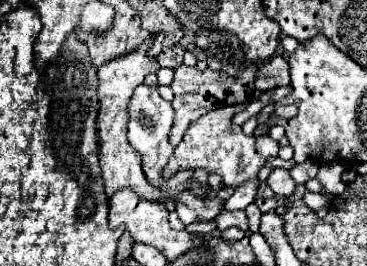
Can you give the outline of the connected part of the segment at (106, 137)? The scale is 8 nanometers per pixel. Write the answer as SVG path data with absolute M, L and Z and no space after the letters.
M144 43L134 53L126 53L120 59L116 57L112 61L106 61L98 69L98 79L100 79L100 87L98 87L98 95L100 95L100 111L98 111L100 167L102 167L102 177L104 177L108 197L112 197L112 193L116 193L122 187L132 187L144 199L150 199L150 201L162 199L160 189L146 181L144 171L142 171L140 153L136 153L136 149L132 149L132 145L128 143L128 131L126 131L128 101L130 101L134 89L144 83L144 77L148 73L156 73L160 69L158 61L154 57L148 57L148 49L150 49L150 43Z

